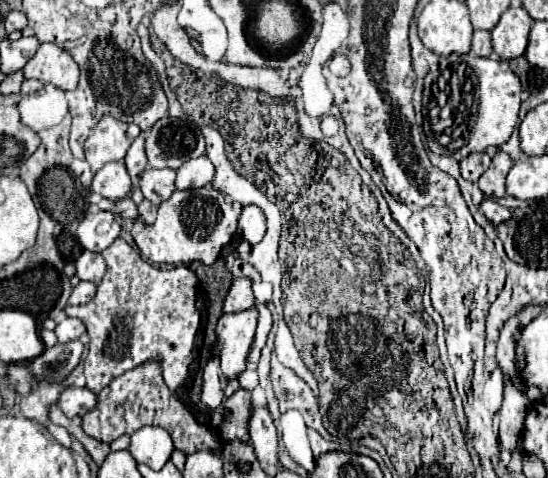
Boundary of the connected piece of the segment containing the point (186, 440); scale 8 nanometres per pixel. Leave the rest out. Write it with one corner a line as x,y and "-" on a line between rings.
154,363
140,365
138,369
130,369
124,375
116,377
114,385
108,385
106,389
102,389
98,393
96,407
90,409
82,417
84,433
98,441
104,441
104,443
112,443
120,435
132,435
134,431
138,431
144,425
158,425
158,427
166,429
172,437
174,449
178,449
186,455
202,451
202,449
214,449
216,453
220,453
220,449
222,449
218,435
196,423
196,419
190,415
190,411
166,387
166,383
162,381
160,369

